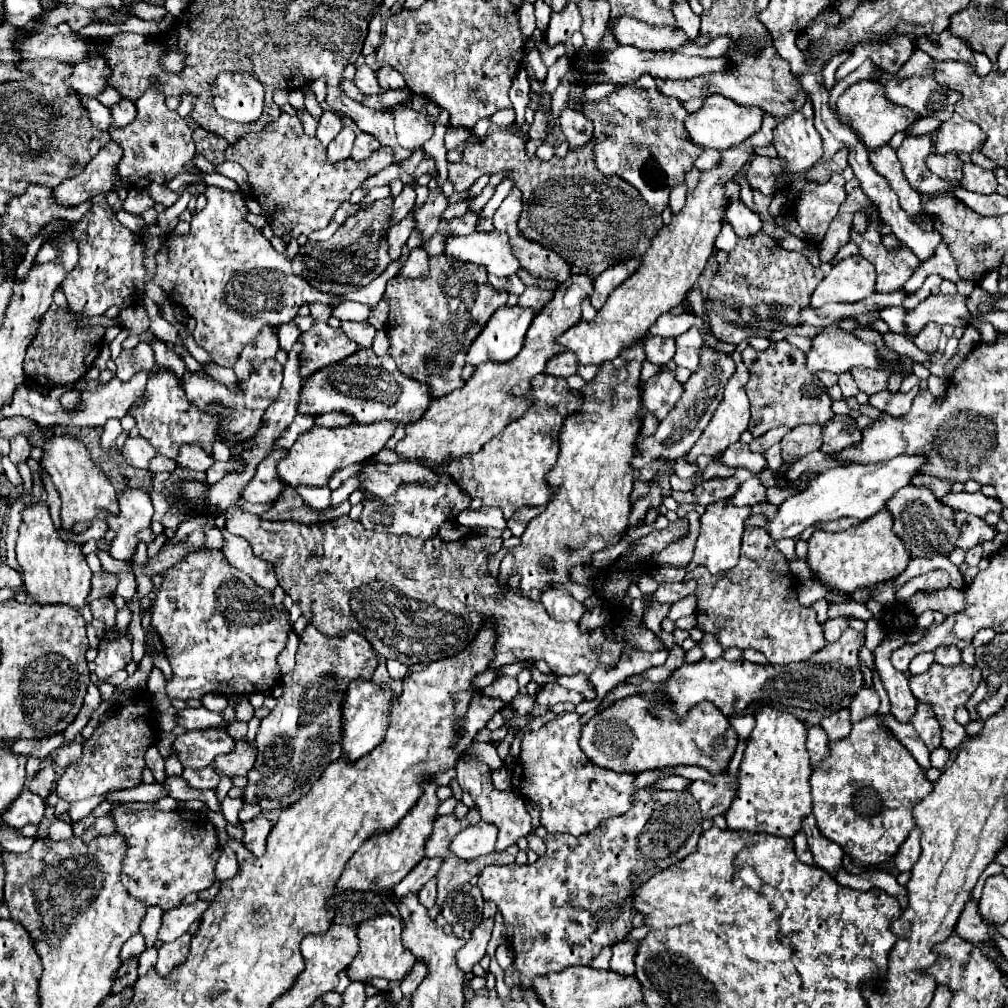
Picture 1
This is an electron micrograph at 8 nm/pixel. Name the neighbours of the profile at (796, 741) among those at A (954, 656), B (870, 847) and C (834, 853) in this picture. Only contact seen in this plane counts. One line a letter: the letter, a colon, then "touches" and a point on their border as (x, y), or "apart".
A: apart
B: touches (810, 790)
C: touches (801, 820)

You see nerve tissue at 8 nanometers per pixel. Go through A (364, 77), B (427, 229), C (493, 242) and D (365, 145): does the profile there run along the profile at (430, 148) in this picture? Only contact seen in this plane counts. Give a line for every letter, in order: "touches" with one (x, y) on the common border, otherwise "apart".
A: apart
B: touches (436, 179)
C: apart
D: apart

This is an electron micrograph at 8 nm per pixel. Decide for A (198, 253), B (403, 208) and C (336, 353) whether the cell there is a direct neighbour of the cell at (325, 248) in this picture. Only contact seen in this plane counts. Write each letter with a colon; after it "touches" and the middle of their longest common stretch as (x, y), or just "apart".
A: touches (308, 281)
B: touches (390, 212)
C: apart

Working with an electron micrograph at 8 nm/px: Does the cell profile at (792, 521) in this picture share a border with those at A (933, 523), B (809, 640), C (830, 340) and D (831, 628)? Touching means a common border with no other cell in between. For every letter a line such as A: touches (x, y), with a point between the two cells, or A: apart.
A: touches (894, 493)
B: touches (769, 534)
C: apart
D: apart

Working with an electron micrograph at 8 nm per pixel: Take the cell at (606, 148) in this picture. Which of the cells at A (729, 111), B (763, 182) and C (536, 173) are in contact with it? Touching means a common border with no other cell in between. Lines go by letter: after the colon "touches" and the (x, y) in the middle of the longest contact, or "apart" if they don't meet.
A: touches (686, 136)
B: apart
C: touches (622, 179)

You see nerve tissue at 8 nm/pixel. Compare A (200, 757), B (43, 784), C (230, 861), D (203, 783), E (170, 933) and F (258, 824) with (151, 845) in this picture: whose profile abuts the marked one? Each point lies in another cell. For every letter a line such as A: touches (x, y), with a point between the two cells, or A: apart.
A: apart
B: apart
C: touches (216, 863)
D: apart
E: touches (173, 907)
F: apart

